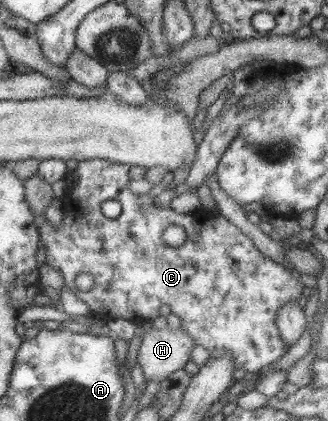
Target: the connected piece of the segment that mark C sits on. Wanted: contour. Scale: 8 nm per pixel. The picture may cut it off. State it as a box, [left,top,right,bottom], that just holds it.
[39,159,303,375]

